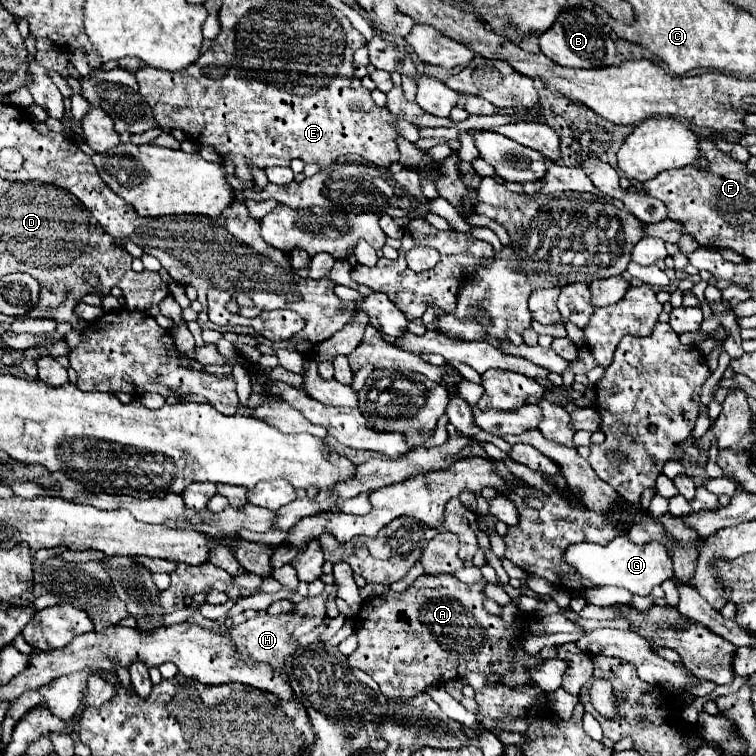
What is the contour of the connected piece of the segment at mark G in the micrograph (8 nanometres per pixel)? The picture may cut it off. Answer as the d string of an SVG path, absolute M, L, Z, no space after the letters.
M623 535L615 537L609 545L577 543L565 549L563 559L587 581L593 585L613 585L629 589L637 595L649 595L655 585L661 585L665 579L673 577L673 563L661 543L635 545L629 543Z

